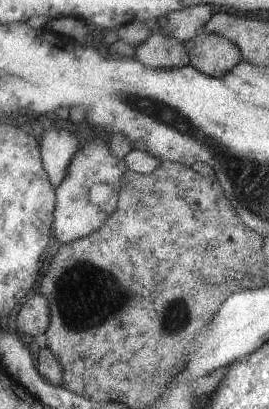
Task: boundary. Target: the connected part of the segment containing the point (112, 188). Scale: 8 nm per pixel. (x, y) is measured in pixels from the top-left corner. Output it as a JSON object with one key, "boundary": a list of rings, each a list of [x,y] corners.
{"boundary":[[[96,138],[79,149],[69,166],[68,178],[57,188],[53,236],[62,245],[67,245],[100,230],[118,208],[118,190],[122,188],[128,170],[126,160],[112,156],[109,146],[100,139]]]}

